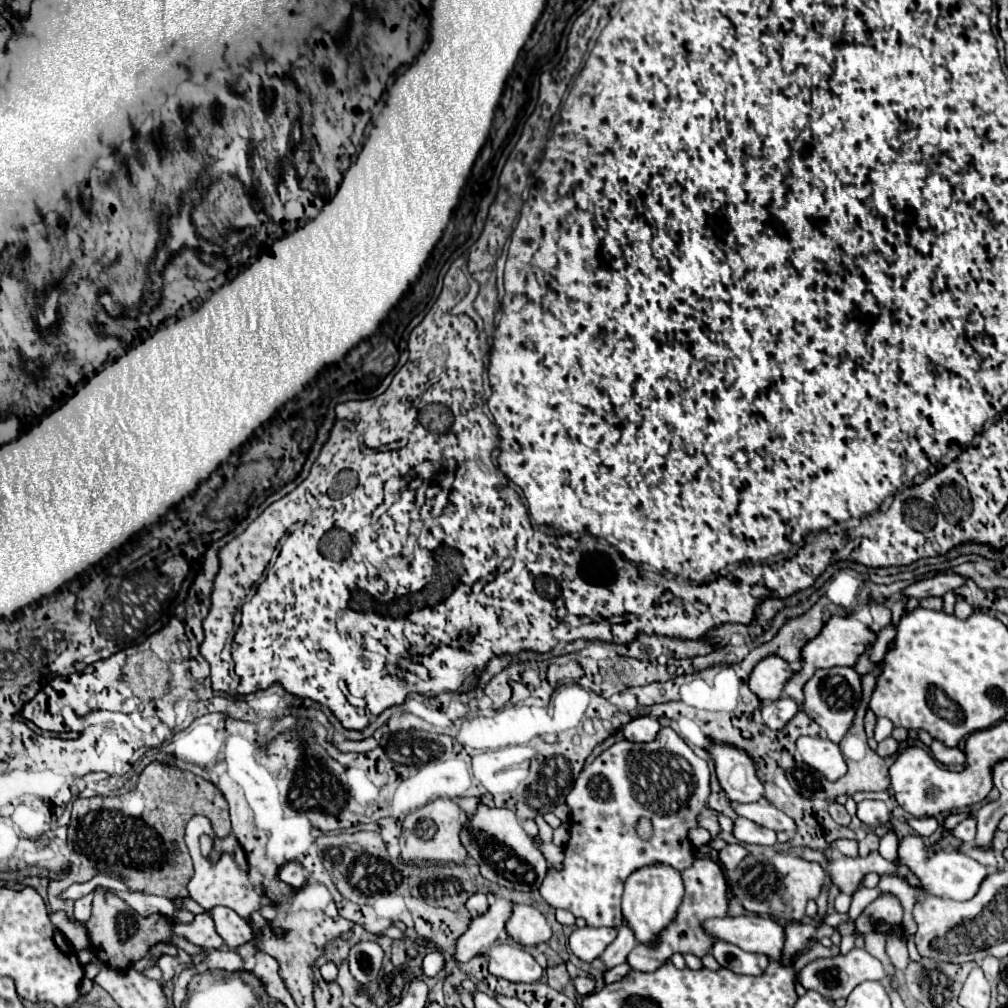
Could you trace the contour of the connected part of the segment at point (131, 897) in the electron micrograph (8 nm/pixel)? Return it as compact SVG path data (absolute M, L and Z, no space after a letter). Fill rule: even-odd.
M118 892L120 898L124 898L138 914L162 914L166 918L174 916L174 906L168 898L162 896L148 896L148 894L136 894L136 892Z

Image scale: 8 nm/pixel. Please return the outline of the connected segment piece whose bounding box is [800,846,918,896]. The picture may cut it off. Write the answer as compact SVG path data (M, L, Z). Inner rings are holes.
M802 846L800 848L800 856L808 862L818 862L830 876L830 880L840 888L840 892L852 896L858 886L860 886L860 878L866 874L866 872L878 872L878 874L900 874L900 876L906 876L908 882L912 882L912 886L918 886L916 882L916 876L910 874L908 868L904 866L896 866L894 862L888 862L880 856L878 850L870 852L866 858L828 858L826 854L814 850L814 848L808 848L808 846Z

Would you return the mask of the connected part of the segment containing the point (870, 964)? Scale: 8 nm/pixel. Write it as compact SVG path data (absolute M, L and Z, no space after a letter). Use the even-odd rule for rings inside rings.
M854 948L848 954L840 954L834 958L812 960L798 972L798 982L806 990L816 990L818 994L822 994L824 998L830 998L830 1000L846 998L864 980L882 980L882 978L884 978L884 968L882 968L880 960L876 960L866 950L860 950L860 948Z

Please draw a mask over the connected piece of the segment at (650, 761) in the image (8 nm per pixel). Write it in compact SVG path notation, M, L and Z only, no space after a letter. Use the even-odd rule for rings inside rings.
M660 728L652 742L630 742L620 740L604 750L594 762L586 764L566 796L566 804L572 810L570 818L570 840L564 846L564 862L562 870L550 868L548 876L540 886L542 898L552 908L564 908L572 912L576 918L584 918L588 926L612 926L618 928L622 924L620 898L624 880L630 872L640 866L652 862L668 862L676 870L684 870L692 864L692 844L688 842L688 830L696 828L696 814L706 808L706 798L710 794L710 770L706 760L698 758L692 748L672 730ZM638 818L650 818L654 824L654 834L650 840L640 840L634 826Z

